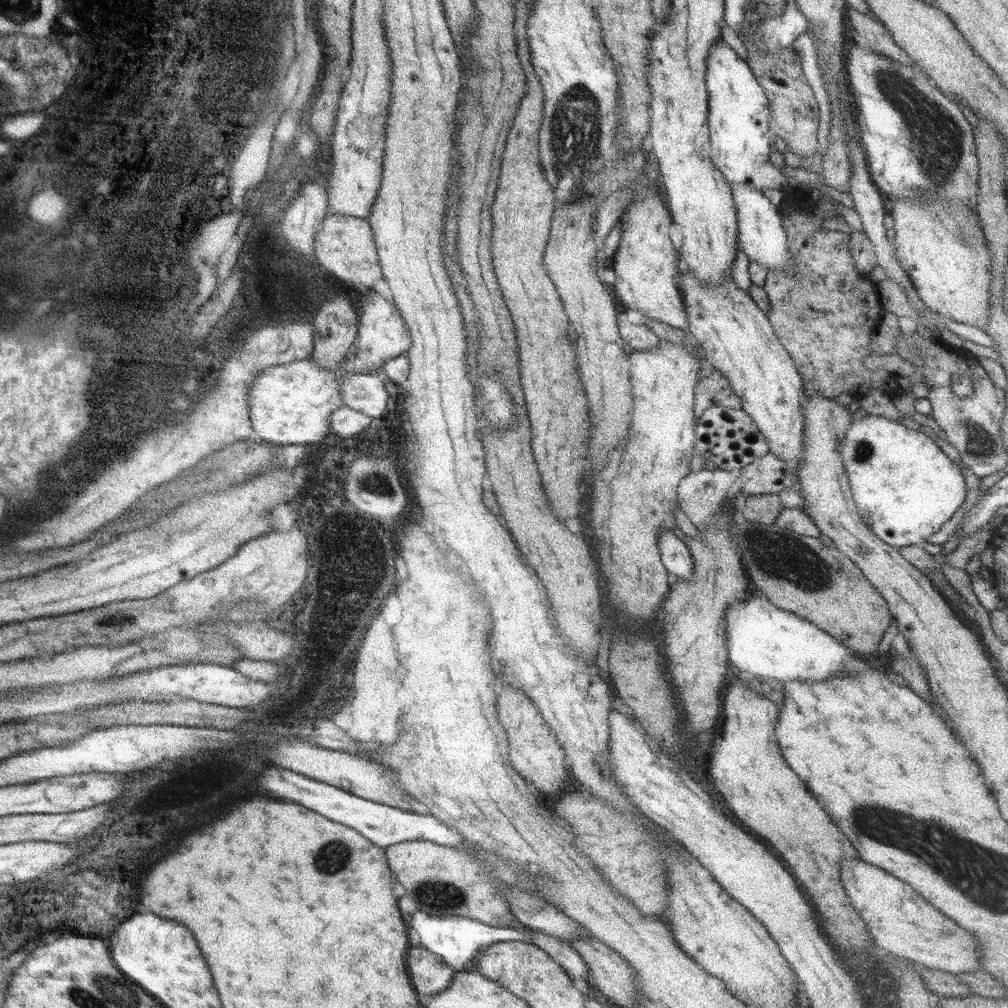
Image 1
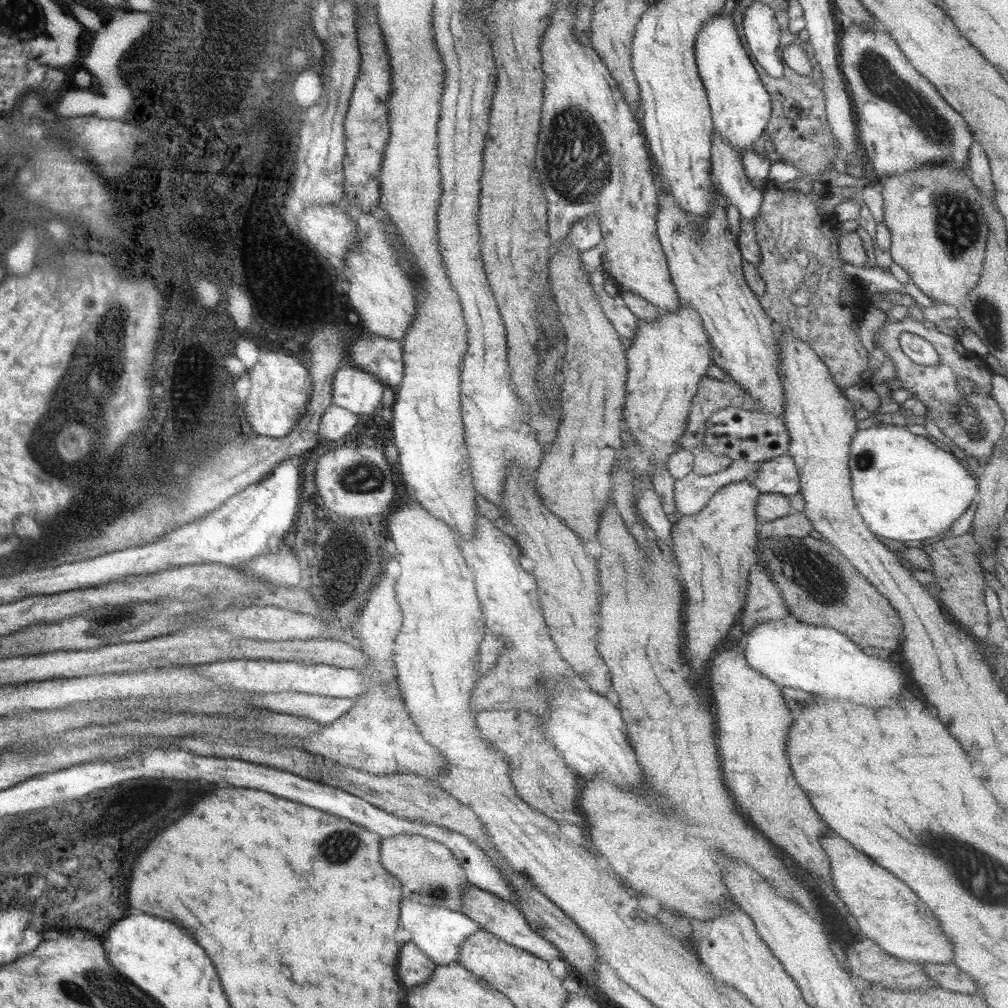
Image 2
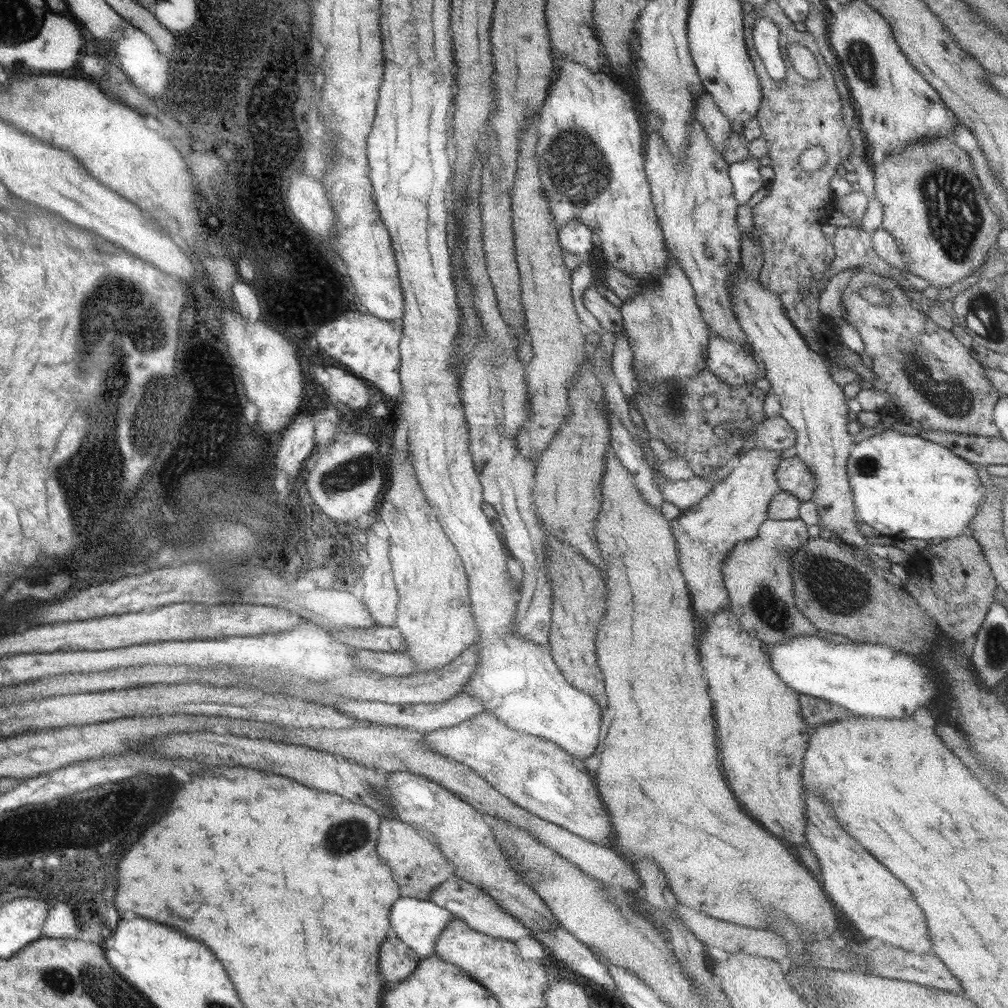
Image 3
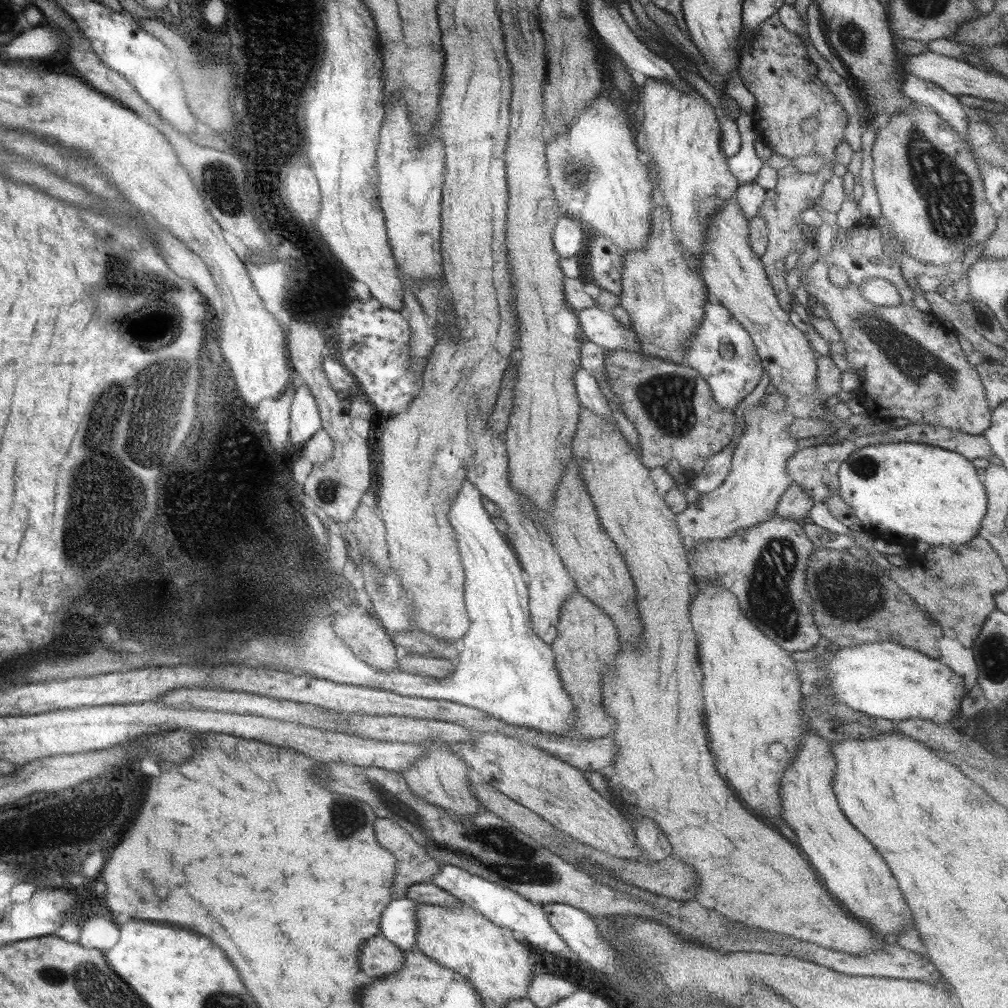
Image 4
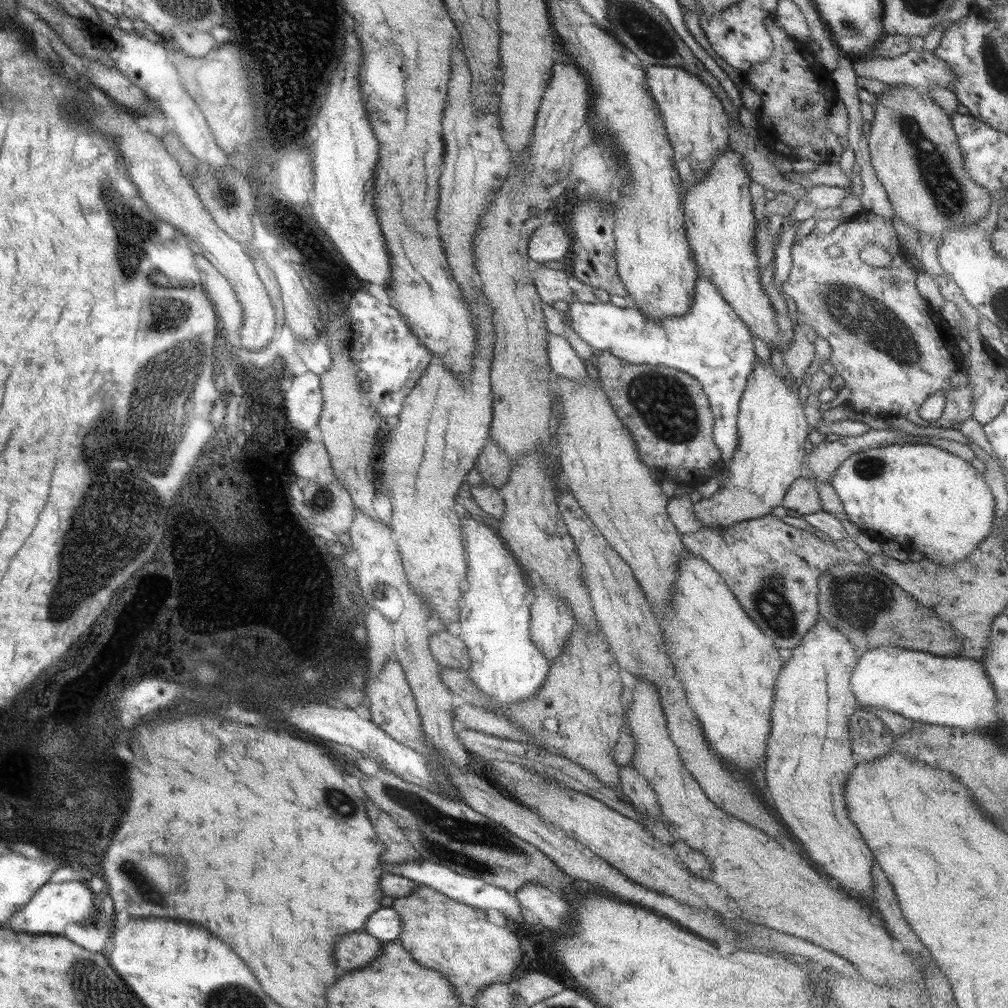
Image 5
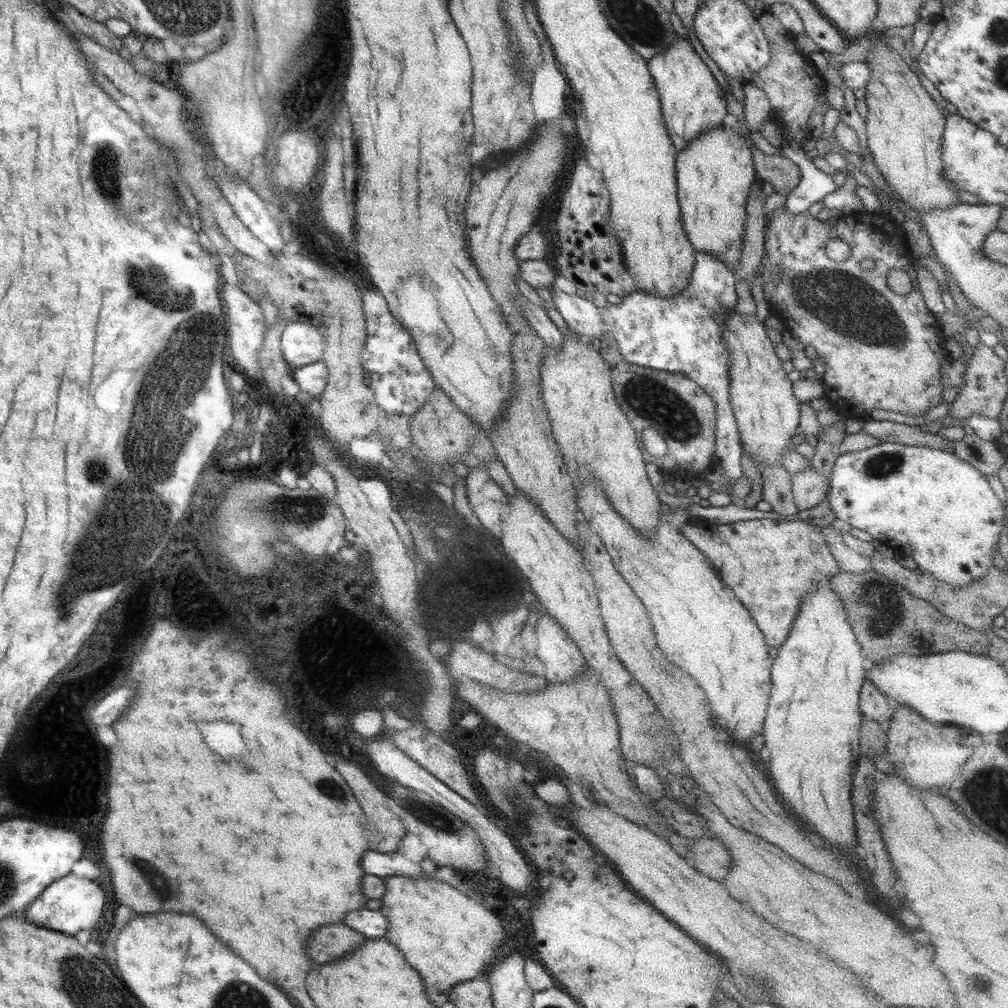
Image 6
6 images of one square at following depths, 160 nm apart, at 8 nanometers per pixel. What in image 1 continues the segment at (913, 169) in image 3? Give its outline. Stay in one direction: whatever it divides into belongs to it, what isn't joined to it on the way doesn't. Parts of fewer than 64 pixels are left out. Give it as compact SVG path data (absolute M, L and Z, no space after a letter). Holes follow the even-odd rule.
M918 191L915 195L911 196L911 204L907 204L905 200L896 199L894 201L894 210L891 211L891 216L894 220L892 230L894 230L894 242L895 246L895 258L897 263L903 268L903 270L909 276L909 280L913 283L913 286L917 290L919 298L930 309L931 312L940 313L956 322L962 322L962 324L968 324L970 326L977 326L983 330L983 326L986 324L989 315L989 298L991 295L991 280L993 279L993 259L991 258L989 248L987 247L987 241L985 240L985 234L983 233L981 222L979 217L970 210L971 206L956 199L945 199L940 195L937 195L932 191Z

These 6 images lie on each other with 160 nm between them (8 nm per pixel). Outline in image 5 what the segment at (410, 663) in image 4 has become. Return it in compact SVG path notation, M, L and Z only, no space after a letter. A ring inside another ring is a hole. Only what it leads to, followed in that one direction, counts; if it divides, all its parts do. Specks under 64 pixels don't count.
M580 625L574 628L571 638L568 639L563 653L550 663L549 673L547 674L540 692L536 692L536 698L528 698L522 704L514 704L509 707L499 707L494 704L474 681L468 676L467 671L454 670L444 667L441 670L441 677L444 684L449 688L459 702L468 704L476 708L483 708L488 712L493 712L498 716L507 718L516 726L519 726L526 734L529 734L537 744L549 753L563 756L570 762L579 764L588 772L596 775L596 778L604 786L610 788L620 788L621 778L619 775L620 766L613 757L612 749L617 745L623 726L626 724L624 718L624 708L622 708L622 678L620 677L621 666L615 661L613 654L609 651L608 643L602 630L600 634L586 634Z

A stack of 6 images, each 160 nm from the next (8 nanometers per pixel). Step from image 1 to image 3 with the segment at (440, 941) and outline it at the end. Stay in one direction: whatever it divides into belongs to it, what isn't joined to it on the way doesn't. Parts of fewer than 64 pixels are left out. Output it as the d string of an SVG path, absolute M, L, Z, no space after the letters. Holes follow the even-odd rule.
M400 897L389 912L394 934L423 958L435 955L435 942L448 921L458 919L430 900Z

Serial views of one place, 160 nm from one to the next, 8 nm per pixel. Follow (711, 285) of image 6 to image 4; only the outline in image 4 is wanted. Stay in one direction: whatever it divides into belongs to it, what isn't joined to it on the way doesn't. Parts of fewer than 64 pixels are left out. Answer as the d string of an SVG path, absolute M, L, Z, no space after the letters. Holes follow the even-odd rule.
M708 299L703 307L704 316L691 336L690 346L684 350L679 364L698 371L706 379L721 409L731 412L743 407L742 401L758 386L765 370L750 333L732 316L728 308L714 299ZM601 307L585 308L578 311L578 322L585 338L598 344L600 349L642 354L636 331L632 326L623 325L609 310Z

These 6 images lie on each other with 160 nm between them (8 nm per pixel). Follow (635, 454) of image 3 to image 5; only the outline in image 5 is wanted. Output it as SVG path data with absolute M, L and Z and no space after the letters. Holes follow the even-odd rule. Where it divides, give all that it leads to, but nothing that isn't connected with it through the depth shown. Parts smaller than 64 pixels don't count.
M550 333L547 338L547 356L552 372L556 375L582 382L588 377L584 359L574 352L567 338Z

